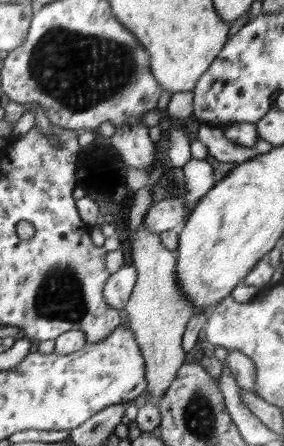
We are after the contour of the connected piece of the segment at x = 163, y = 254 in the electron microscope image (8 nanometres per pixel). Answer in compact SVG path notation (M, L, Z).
M140 224L130 239L132 264L137 271L137 280L123 316L130 319L130 329L145 361L145 378L148 391L147 403L158 405L167 392L177 371L184 364L186 353L182 349L183 333L192 317L194 302L188 302L176 277L176 252L166 249L159 234Z

